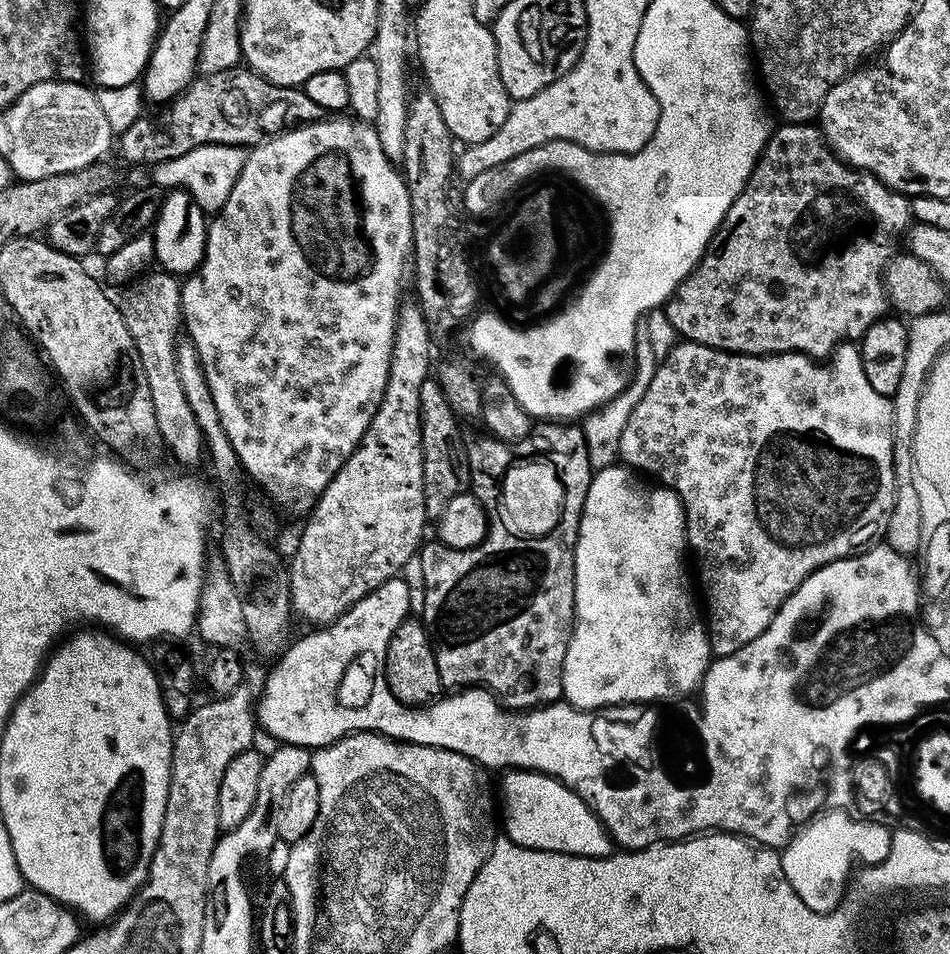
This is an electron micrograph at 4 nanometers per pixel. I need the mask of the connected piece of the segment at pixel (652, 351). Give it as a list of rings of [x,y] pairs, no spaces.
[[[652,309],[636,323],[633,374],[629,384],[621,395],[615,396],[595,412],[589,413],[582,422],[587,458],[590,460],[593,471],[597,472],[603,468],[611,467],[619,459],[622,430],[625,429],[634,406],[641,401],[646,387],[650,386],[650,381],[654,378],[660,361],[660,353],[658,354],[658,352],[659,350],[665,351],[667,346],[675,341],[675,338],[673,327],[670,326],[669,319],[666,318],[663,309]]]

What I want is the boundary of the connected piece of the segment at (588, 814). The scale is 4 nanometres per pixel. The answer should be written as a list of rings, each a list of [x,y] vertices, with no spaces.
[[[508,770],[503,776],[504,781],[498,784],[502,832],[515,844],[547,853],[579,856],[606,856],[613,851],[614,845],[600,819],[561,780],[527,770]]]

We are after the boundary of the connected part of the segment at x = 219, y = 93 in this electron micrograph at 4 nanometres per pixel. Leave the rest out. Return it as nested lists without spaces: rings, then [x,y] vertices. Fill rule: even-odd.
[[[237,66],[221,72],[197,75],[196,79],[171,101],[157,116],[141,114],[126,131],[119,133],[118,148],[128,164],[155,166],[163,160],[173,160],[198,146],[207,144],[229,144],[235,148],[263,144],[265,140],[280,135],[285,129],[300,128],[304,124],[317,124],[325,119],[326,110],[306,94],[303,87],[279,88],[277,84],[264,80],[257,72]]]

